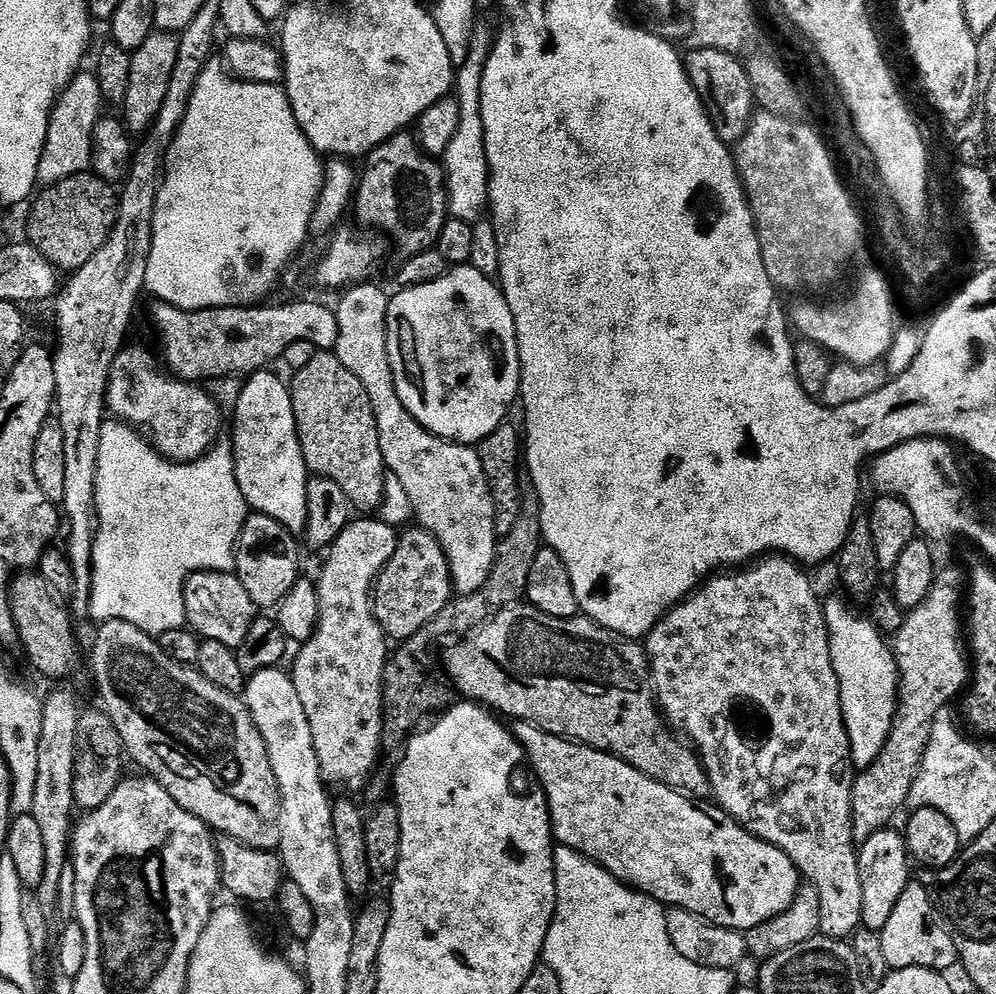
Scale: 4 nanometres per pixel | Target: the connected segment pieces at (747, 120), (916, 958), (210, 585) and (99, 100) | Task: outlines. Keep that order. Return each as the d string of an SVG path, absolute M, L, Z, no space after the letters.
M715 46L705 47L687 53L688 76L710 109L724 143L735 146L752 129L752 118L758 111L758 97L752 89L745 61L743 59L740 61L739 55Z
M910 882L906 890L902 890L898 906L894 906L886 926L879 934L889 969L921 968L944 974L947 968L957 967L952 928L944 919L944 913L940 911L931 891L923 883Z
M194 572L188 577L188 585L184 588L184 601L188 614L187 623L197 636L222 642L222 646L236 649L250 634L250 626L255 622L258 609L246 594L246 586L242 586L239 576L232 572Z
M82 70L77 73L75 79L68 85L67 90L61 93L57 100L56 107L52 111L51 122L48 126L47 145L44 147L43 161L39 163L39 178L37 183L41 187L56 185L76 173L87 171L93 163L94 136L97 124L104 116L103 108L106 108L106 101L102 94L98 78L93 71Z

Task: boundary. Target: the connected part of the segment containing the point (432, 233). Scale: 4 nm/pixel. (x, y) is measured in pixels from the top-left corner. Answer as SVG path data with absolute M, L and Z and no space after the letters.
M415 135L392 136L367 157L368 169L358 180L354 216L361 225L379 230L400 247L401 257L417 256L437 243L450 217L448 177L437 157L428 155Z

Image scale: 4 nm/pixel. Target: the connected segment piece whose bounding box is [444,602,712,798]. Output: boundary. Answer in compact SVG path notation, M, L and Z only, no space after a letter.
M521 602L519 604L511 604L509 608L503 608L494 619L489 620L483 628L479 629L478 635L475 638L464 638L453 644L456 645L444 656L444 668L448 671L449 678L447 677L447 679L450 681L451 687L461 697L467 698L472 702L479 702L501 717L509 718L508 716L512 716L511 719L513 721L524 720L526 723L538 726L555 736L564 736L567 740L574 740L578 744L585 744L591 748L609 752L612 756L622 758L630 766L642 770L642 774L646 774L650 778L654 778L658 782L670 786L676 792L684 793L686 796L704 798L711 793L712 784L708 780L708 772L704 769L704 763L697 756L695 748L685 743L673 731L658 707L658 701L654 695L652 670L648 662L648 653L643 643L628 640L624 636L619 636L617 632L606 630L603 626L596 623L595 620L589 620L583 615L575 616L569 620L566 618L550 618L550 614L542 614L542 610L538 610L533 604Z

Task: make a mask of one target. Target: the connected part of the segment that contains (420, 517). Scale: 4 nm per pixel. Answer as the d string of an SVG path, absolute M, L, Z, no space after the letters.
M365 282L347 289L341 296L344 297L341 298L340 305L335 305L334 308L339 324L338 342L334 351L342 366L353 372L362 382L362 386L366 386L366 394L370 394L370 402L378 422L378 442L382 442L384 465L395 479L402 482L406 494L410 494L415 523L434 534L434 538L438 538L442 550L448 555L453 589L461 596L474 594L482 590L486 578L490 578L498 543L496 503L480 453L471 444L444 440L423 428L412 417L410 410L406 410L402 398L398 396L388 353L389 293L384 293L376 282Z

